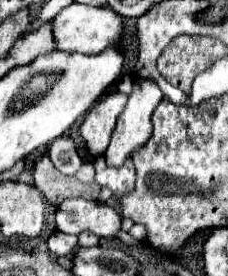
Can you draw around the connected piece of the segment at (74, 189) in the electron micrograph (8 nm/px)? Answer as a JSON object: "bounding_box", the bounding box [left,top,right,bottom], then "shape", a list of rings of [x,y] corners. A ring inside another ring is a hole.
{"bounding_box":[33,154,101,206],"shape":[[[47,154],[41,156],[41,160],[35,164],[33,178],[35,178],[35,186],[43,192],[45,200],[55,206],[59,206],[67,198],[97,200],[97,196],[101,192],[101,186],[97,186],[95,182],[83,184],[75,176],[65,176],[59,170],[55,170],[55,166]]]}

